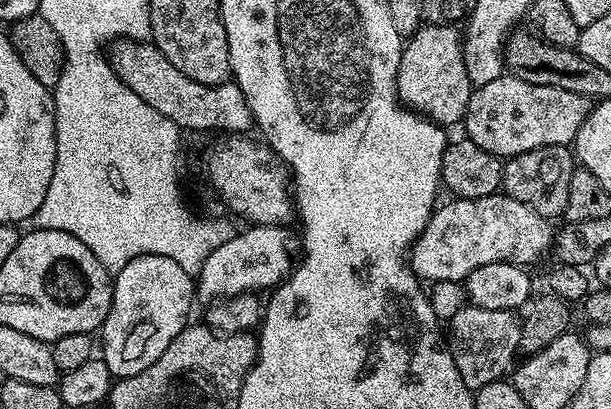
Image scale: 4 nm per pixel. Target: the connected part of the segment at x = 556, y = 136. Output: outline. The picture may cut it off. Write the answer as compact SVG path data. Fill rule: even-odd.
M501 76L473 89L462 129L478 148L486 148L494 157L507 160L534 148L575 143L578 128L586 120L589 109L589 99L581 94L530 84L525 78Z

